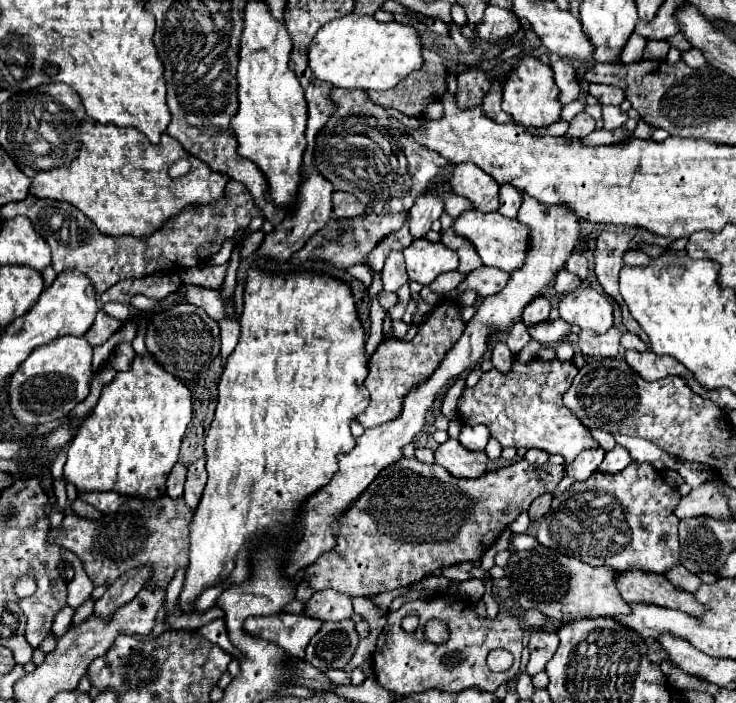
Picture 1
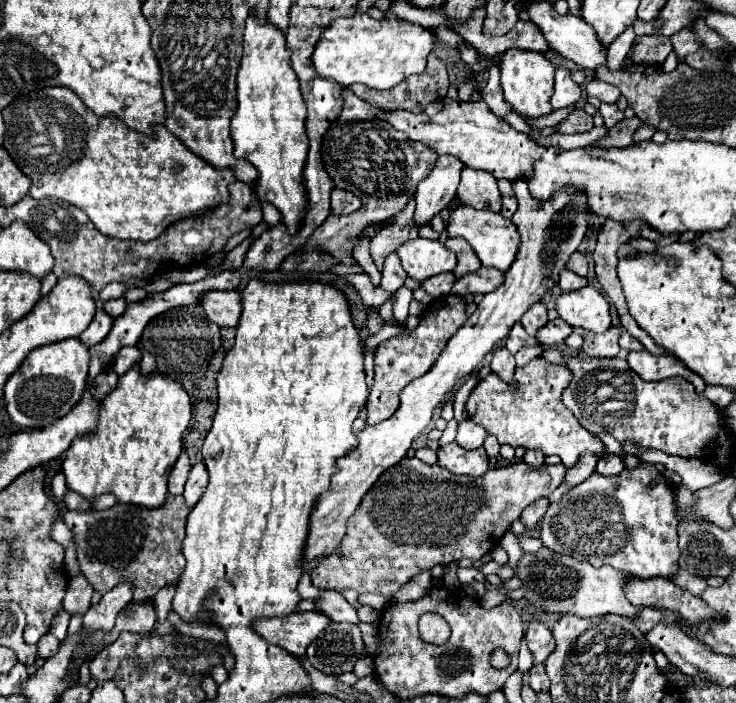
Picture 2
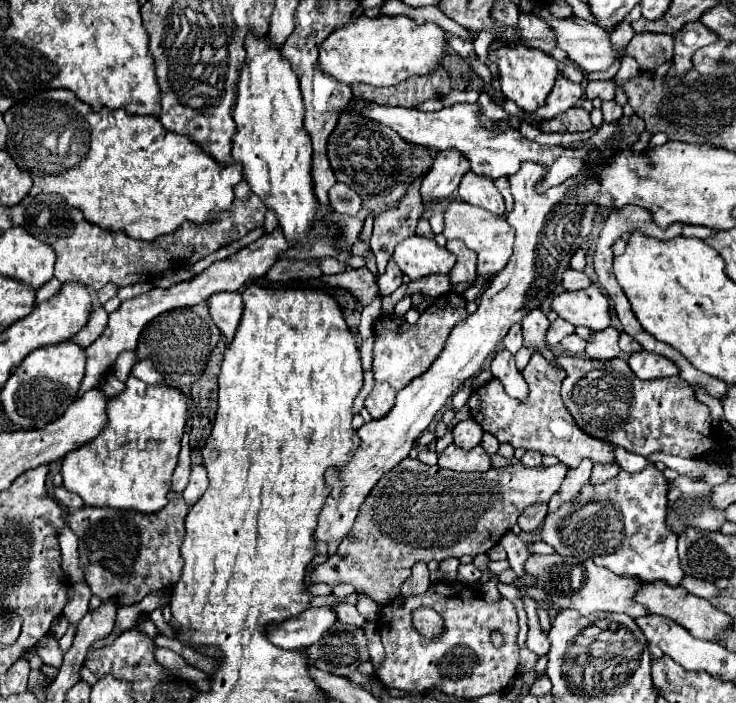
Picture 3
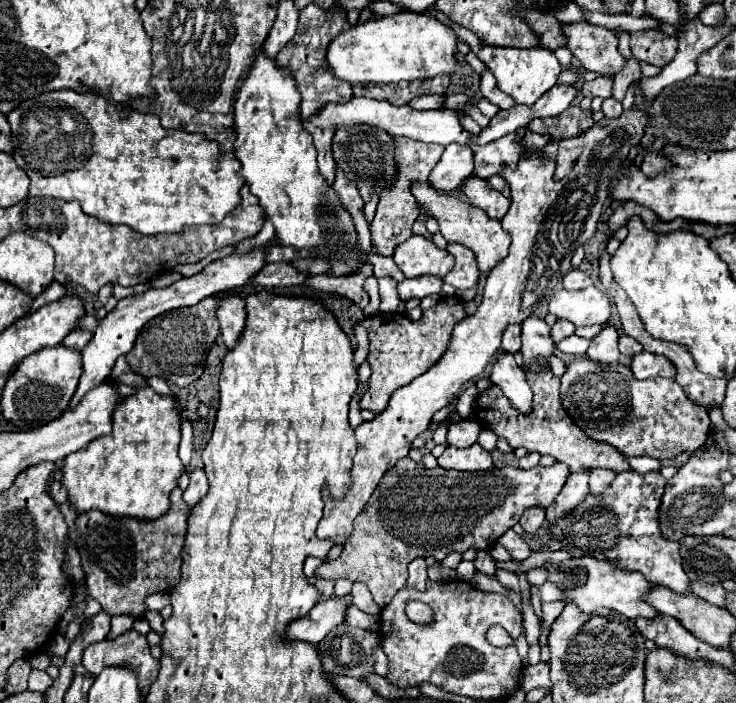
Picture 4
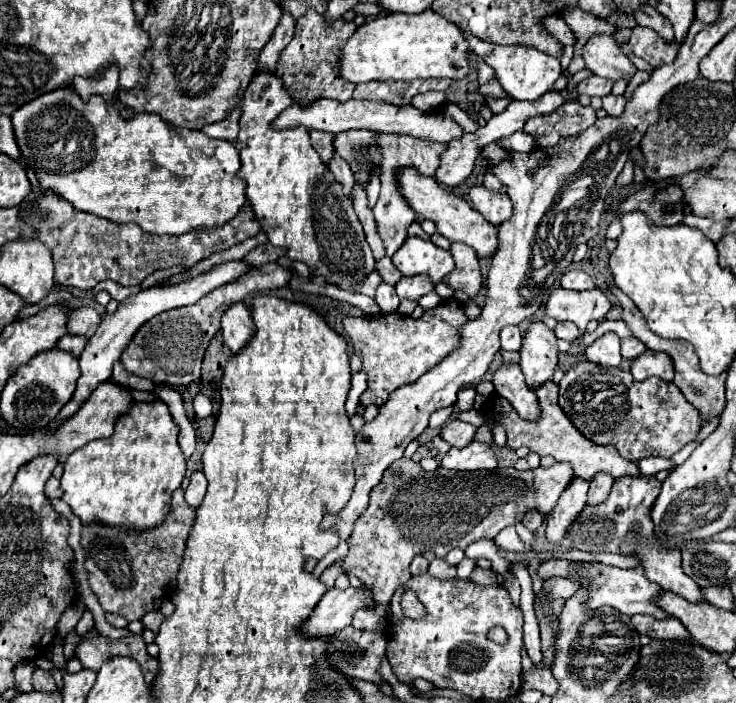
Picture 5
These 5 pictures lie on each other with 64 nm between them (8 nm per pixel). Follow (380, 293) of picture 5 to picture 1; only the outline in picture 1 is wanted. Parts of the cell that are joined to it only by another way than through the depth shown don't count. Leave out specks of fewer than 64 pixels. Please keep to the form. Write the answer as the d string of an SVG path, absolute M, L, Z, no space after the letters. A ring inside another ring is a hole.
M402 252L388 254L384 270L382 270L384 290L386 292L396 292L406 282L408 282L408 274L406 274L406 268L404 268L404 256L402 256Z

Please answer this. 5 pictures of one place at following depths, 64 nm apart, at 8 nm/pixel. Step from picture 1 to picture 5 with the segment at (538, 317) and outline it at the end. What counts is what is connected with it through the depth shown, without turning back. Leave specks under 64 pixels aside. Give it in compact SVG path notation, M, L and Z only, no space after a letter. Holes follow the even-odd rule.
M534 322L524 336L520 350L520 368L532 390L548 382L558 366L558 344L552 330L542 322Z

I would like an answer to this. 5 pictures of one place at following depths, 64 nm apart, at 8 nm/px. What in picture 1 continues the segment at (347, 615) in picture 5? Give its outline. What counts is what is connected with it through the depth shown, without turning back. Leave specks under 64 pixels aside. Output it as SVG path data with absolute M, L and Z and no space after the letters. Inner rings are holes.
M290 612L276 616L254 616L248 618L244 626L244 630L248 630L252 636L278 644L296 660L304 658L310 638L314 638L320 628L322 622L318 618Z

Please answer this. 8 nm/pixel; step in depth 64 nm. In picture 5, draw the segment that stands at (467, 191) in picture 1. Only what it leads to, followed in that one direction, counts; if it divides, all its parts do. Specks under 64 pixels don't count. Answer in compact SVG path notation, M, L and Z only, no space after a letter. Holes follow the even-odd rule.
M474 186L470 190L470 200L472 200L472 206L480 214L484 214L484 218L488 222L492 222L494 226L500 226L504 220L512 218L512 214L514 214L512 202L506 194L490 192L484 186Z

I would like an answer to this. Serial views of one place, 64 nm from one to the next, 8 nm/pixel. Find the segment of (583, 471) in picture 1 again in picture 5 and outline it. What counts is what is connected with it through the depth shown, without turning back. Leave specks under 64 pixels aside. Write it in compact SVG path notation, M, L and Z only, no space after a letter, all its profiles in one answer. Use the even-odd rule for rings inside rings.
M574 478L568 490L560 496L560 502L556 504L556 510L548 514L546 518L546 540L556 544L564 540L576 522L580 510L586 506L586 492L588 492L588 482L582 478Z

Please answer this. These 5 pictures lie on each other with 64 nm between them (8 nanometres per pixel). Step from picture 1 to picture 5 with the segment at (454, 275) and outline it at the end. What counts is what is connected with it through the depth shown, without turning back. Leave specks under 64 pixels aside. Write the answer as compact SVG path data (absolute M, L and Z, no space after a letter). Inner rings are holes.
M420 274L420 276L402 276L396 284L396 294L398 294L400 300L404 300L404 298L418 300L420 296L424 296L432 290L434 290L434 284L424 274Z

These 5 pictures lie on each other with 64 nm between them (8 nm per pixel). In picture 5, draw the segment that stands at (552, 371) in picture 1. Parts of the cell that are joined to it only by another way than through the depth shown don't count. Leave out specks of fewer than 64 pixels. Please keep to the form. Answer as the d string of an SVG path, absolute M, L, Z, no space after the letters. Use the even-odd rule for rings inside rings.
M546 382L544 386L540 386L540 390L536 390L538 394L538 402L540 402L540 420L536 422L528 422L522 420L510 406L508 400L496 396L490 398L488 404L482 408L482 414L486 414L488 418L498 420L500 424L504 424L506 434L508 434L508 446L510 448L520 448L526 446L532 452L540 454L540 456L552 456L558 462L570 462L574 468L574 474L580 476L582 480L590 482L598 472L606 472L610 474L614 480L622 478L622 476L638 476L638 464L632 460L626 460L620 456L620 452L614 446L598 446L594 442L588 442L588 438L584 438L572 424L570 420L564 416L564 412L558 406L558 386L554 382Z

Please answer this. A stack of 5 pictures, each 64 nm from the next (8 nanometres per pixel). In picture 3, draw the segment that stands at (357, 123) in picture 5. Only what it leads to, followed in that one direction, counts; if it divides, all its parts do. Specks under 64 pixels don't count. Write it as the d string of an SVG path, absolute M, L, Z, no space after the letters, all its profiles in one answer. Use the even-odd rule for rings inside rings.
M356 100L356 102L352 102L350 108L354 114L362 114L364 118L370 118L384 126L390 126L406 142L432 146L436 150L446 150L446 148L460 150L470 160L474 174L484 174L490 178L512 176L512 174L516 174L518 164L526 162L526 160L548 166L546 176L540 182L538 190L546 190L550 186L564 182L570 176L576 176L584 168L584 158L588 154L588 146L578 148L578 150L562 148L562 146L540 146L536 142L526 140L518 130L512 130L512 128L502 128L500 134L492 134L492 128L484 128L476 120L476 112L480 110L476 104L454 104L454 106L442 108L438 112L420 112L414 108L386 106L386 104L376 104L376 102L360 104L360 100Z

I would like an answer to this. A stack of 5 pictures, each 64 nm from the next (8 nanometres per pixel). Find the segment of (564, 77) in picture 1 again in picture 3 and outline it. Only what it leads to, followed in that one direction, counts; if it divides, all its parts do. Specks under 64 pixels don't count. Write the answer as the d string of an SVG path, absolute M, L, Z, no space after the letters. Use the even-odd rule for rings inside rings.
M558 74L556 78L556 84L552 88L552 92L548 94L544 106L540 106L534 112L526 114L526 118L540 118L540 120L546 120L546 118L554 118L562 112L566 112L568 108L576 106L576 102L580 100L582 96L582 86L580 84L574 84L570 80L566 80L562 74Z

